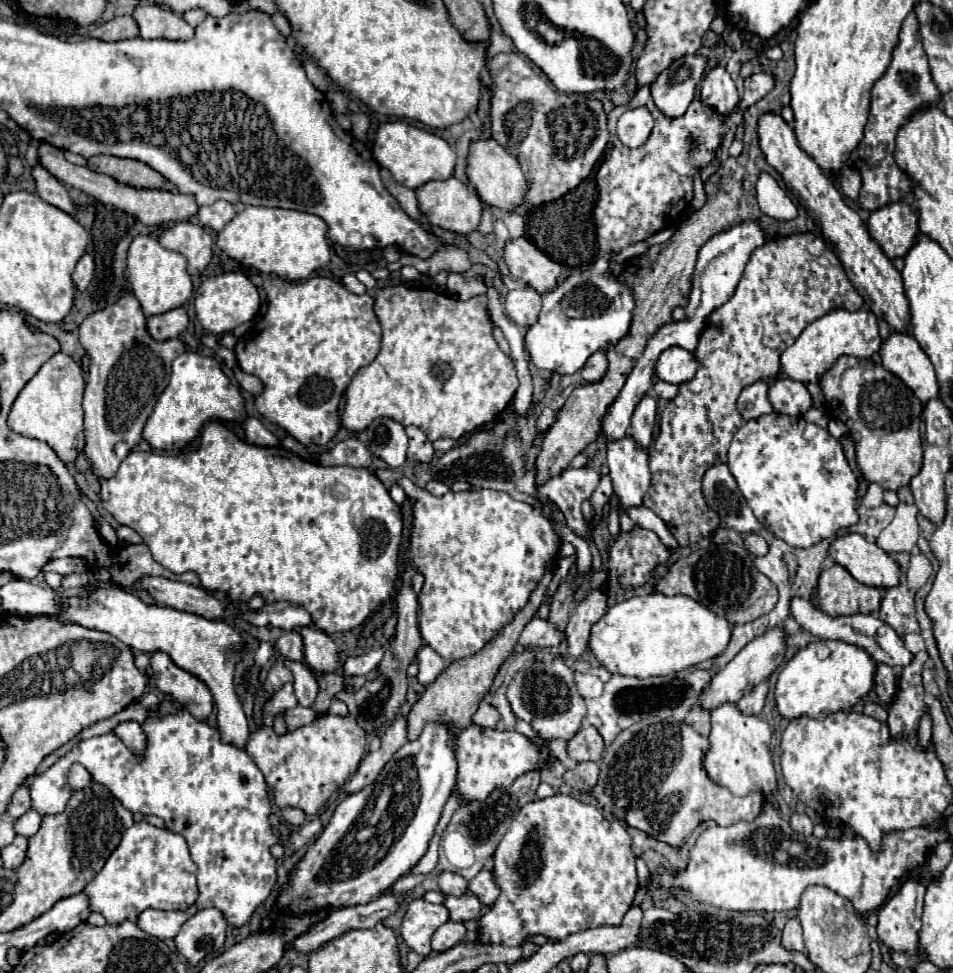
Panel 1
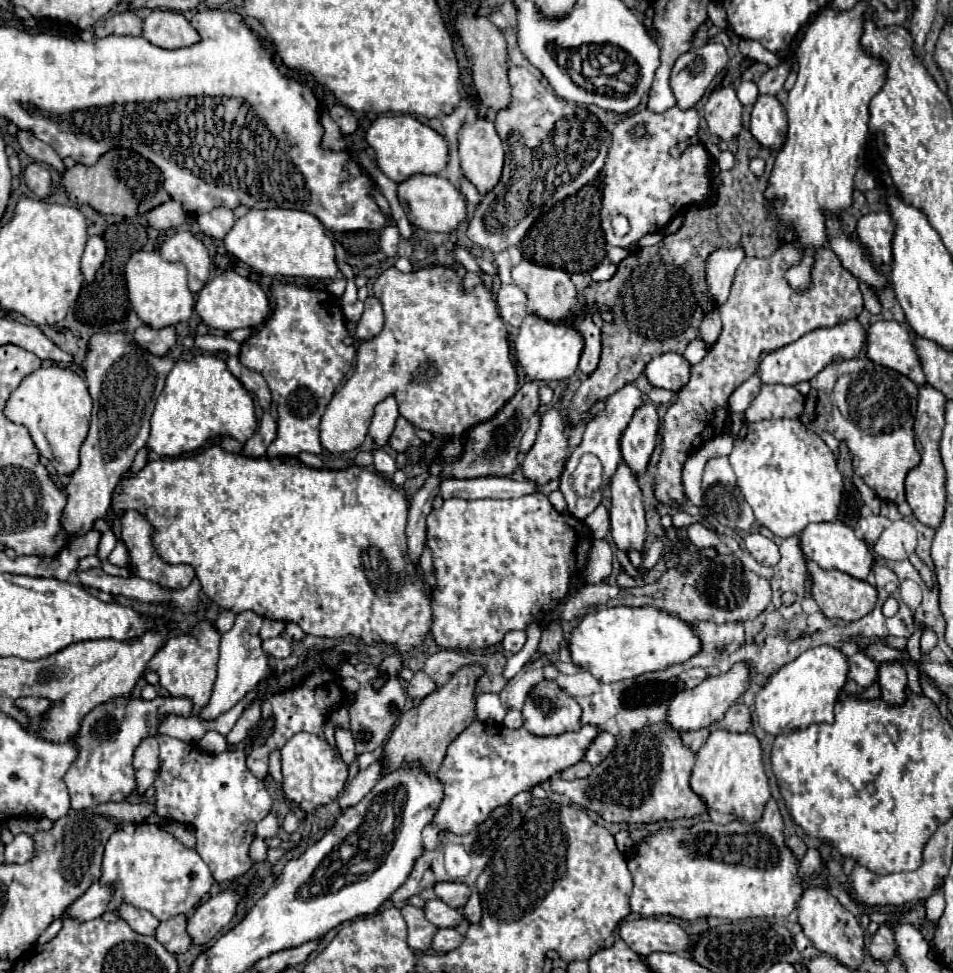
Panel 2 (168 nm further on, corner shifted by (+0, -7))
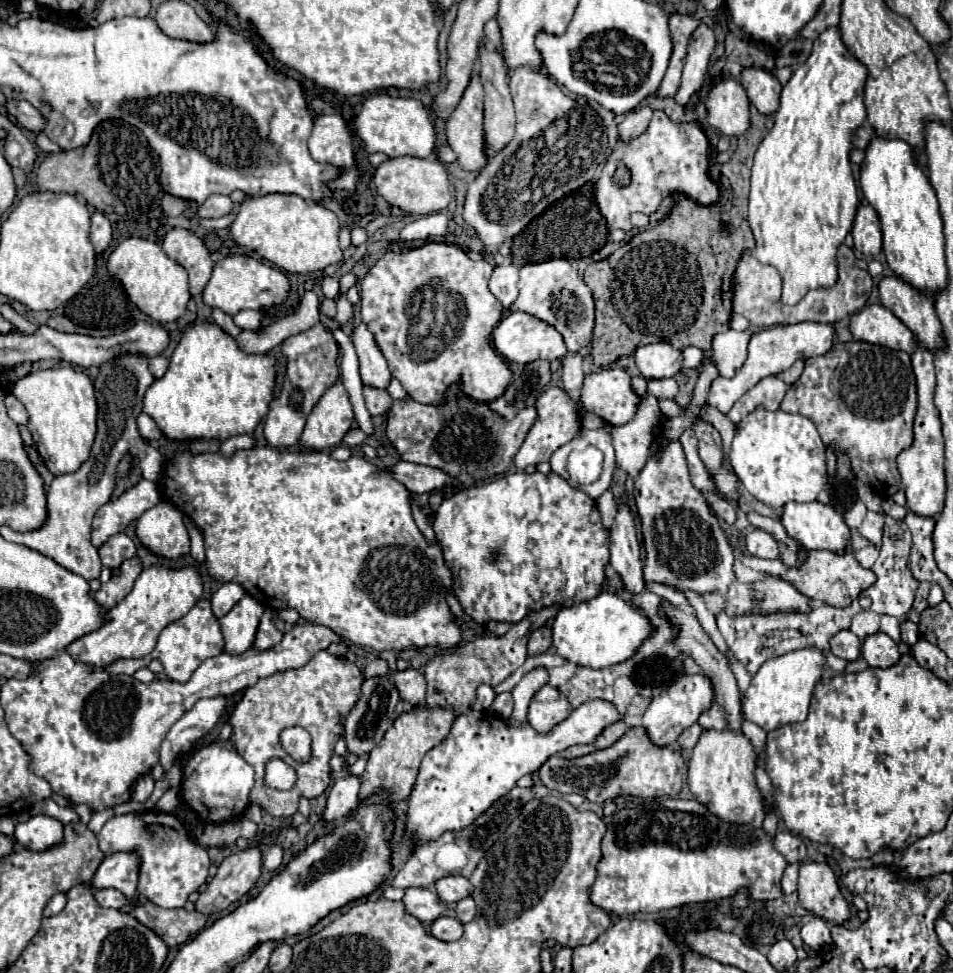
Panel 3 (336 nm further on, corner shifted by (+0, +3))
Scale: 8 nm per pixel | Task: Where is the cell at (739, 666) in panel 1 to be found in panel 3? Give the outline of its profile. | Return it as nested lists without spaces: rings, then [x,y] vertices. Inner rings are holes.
[[[683,674],[681,678],[677,678],[665,692],[661,692],[657,698],[651,700],[651,704],[647,706],[645,714],[643,714],[643,726],[649,734],[649,740],[655,746],[669,746],[673,744],[679,734],[689,728],[691,724],[697,722],[699,714],[703,710],[707,710],[713,704],[713,686],[709,682],[709,678],[705,678],[703,674]]]

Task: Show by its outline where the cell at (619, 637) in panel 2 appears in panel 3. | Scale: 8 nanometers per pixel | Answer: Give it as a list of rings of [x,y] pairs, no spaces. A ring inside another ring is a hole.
[[[601,592],[589,602],[561,608],[553,620],[553,648],[567,662],[589,668],[607,668],[611,664],[629,660],[643,640],[651,634],[651,624],[639,608],[623,602],[617,594]]]

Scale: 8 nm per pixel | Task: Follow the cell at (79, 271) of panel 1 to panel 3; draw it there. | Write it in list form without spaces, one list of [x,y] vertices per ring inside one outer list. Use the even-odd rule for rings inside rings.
[[[95,212],[91,216],[91,236],[89,238],[97,254],[101,254],[111,244],[113,230],[111,230],[111,222],[105,218],[103,212]]]

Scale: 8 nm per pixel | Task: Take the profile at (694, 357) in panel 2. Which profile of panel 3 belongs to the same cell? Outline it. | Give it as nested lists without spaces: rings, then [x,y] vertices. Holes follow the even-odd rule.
[[[689,346],[683,350],[683,368],[697,368],[701,360],[703,360],[703,352],[699,348]]]

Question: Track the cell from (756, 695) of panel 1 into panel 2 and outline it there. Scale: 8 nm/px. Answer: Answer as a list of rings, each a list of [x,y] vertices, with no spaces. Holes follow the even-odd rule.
[[[737,702],[727,710],[721,722],[713,724],[713,728],[727,728],[731,732],[749,732],[751,722],[753,722],[753,708],[747,706],[745,702]]]

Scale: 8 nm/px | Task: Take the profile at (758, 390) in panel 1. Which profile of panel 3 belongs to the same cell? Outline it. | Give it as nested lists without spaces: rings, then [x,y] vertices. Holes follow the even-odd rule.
[[[727,330],[713,336],[713,346],[711,346],[713,360],[721,376],[733,378],[735,372],[743,366],[747,358],[747,342],[749,342],[749,332]]]

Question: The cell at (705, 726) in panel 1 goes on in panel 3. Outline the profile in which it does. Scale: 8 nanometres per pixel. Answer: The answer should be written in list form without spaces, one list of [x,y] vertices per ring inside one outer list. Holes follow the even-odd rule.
[[[693,724],[693,726],[689,726],[679,738],[677,738],[677,744],[681,746],[681,750],[685,750],[685,752],[689,752],[689,750],[693,750],[693,746],[697,744],[697,740],[699,740],[699,736],[701,736],[701,726],[699,724]]]

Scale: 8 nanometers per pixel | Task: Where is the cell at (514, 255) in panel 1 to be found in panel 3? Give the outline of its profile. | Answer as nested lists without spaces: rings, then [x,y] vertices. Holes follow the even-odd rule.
[[[557,258],[539,264],[525,264],[521,268],[521,276],[517,282],[519,296],[513,302],[513,310],[527,312],[547,324],[551,324],[565,340],[569,352],[587,350],[593,334],[593,320],[595,320],[595,306],[591,290],[579,278],[577,270],[571,268],[569,260]]]

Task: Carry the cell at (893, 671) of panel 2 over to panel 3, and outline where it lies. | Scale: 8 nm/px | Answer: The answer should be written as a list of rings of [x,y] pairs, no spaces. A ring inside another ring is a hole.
[[[883,632],[867,636],[861,644],[861,654],[869,666],[877,666],[877,668],[893,666],[899,660],[897,644]]]

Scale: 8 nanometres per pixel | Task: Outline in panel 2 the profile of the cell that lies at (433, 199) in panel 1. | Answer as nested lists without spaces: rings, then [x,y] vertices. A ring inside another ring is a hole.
[[[425,174],[411,176],[409,180],[405,180],[403,184],[397,186],[397,194],[399,194],[399,200],[407,206],[407,216],[411,220],[411,224],[415,224],[421,230],[447,234],[447,232],[457,230],[467,220],[465,198],[449,180],[445,180],[441,176],[425,176]]]

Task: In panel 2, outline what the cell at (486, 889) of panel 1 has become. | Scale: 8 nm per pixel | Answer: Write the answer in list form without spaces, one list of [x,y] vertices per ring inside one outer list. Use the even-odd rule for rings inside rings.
[[[473,892],[469,896],[469,902],[465,904],[463,908],[463,914],[465,918],[471,922],[471,924],[477,924],[481,920],[481,896],[477,892]]]

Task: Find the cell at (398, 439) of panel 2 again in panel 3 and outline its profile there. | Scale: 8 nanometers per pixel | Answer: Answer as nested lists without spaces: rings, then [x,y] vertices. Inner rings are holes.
[[[363,386],[363,398],[371,416],[385,414],[393,404],[393,398],[387,394],[387,390],[377,390],[371,386]]]

